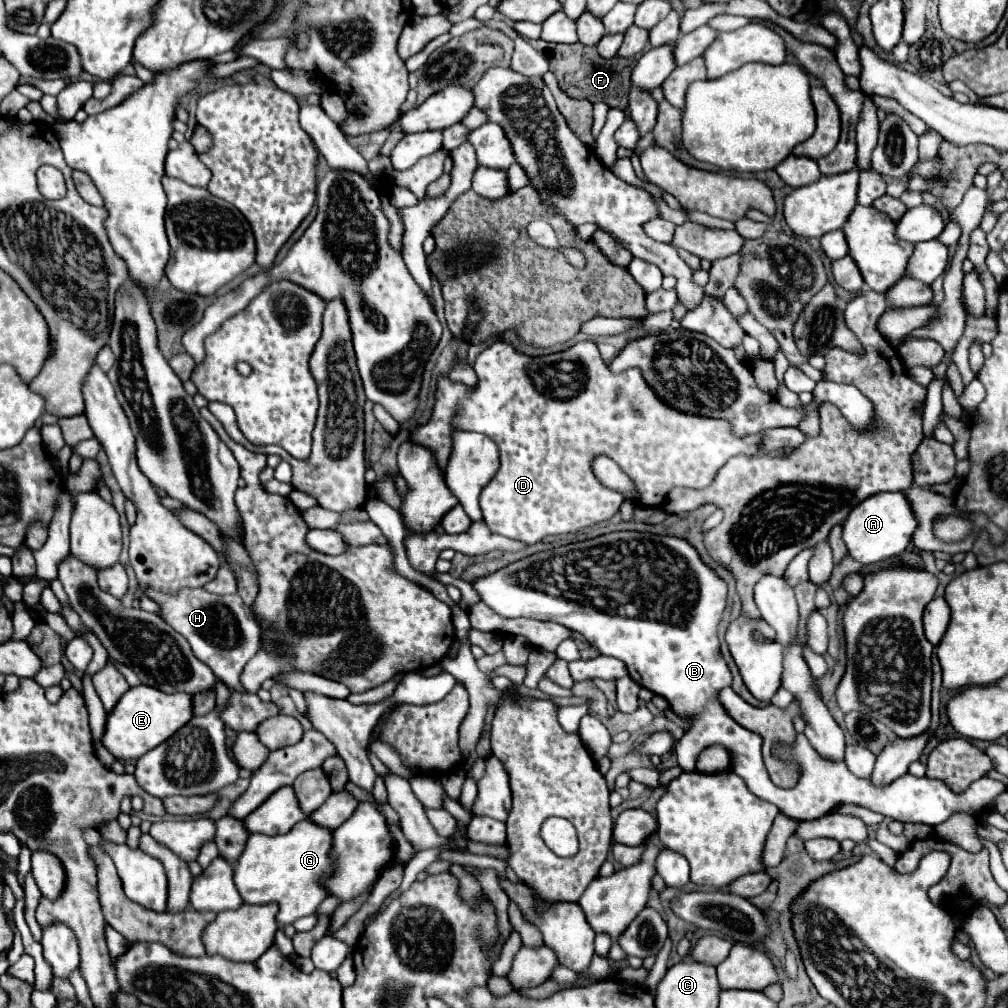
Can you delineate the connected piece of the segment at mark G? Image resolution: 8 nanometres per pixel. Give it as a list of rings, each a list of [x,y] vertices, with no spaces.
[[[302,820],[288,834],[252,834],[246,850],[234,864],[234,882],[242,900],[246,904],[270,904],[278,902],[278,922],[288,926],[302,916],[310,916],[328,898],[328,890],[322,878],[332,876],[336,864],[330,858],[332,852],[332,830],[314,824],[312,820]]]

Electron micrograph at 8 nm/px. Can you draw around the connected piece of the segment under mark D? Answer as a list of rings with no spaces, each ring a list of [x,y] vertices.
[[[496,340],[492,346],[488,346],[484,352],[478,354],[476,362],[474,362],[474,370],[476,370],[476,376],[478,376],[478,382],[474,388],[468,388],[466,384],[456,384],[452,382],[448,376],[438,376],[438,388],[436,388],[436,404],[434,404],[434,410],[432,410],[432,416],[430,420],[424,424],[424,426],[418,426],[416,430],[410,432],[410,440],[414,444],[420,444],[424,448],[428,448],[434,456],[436,456],[436,464],[440,466],[440,470],[444,472],[446,470],[446,464],[448,464],[448,456],[452,452],[452,434],[456,430],[468,430],[468,432],[480,432],[480,434],[486,434],[490,436],[496,444],[498,444],[498,450],[500,450],[500,470],[496,472],[496,476],[482,488],[482,494],[480,494],[480,508],[482,508],[482,514],[484,514],[484,522],[488,524],[488,528],[494,532],[494,534],[500,534],[500,536],[506,536],[506,538],[512,538],[512,540],[518,540],[518,542],[524,542],[524,544],[536,544],[540,542],[544,536],[548,534],[564,534],[564,532],[576,532],[576,530],[582,530],[586,526],[594,526],[598,522],[606,522],[610,520],[622,506],[624,502],[624,496],[616,490],[610,490],[606,488],[602,482],[598,482],[598,478],[594,476],[592,472],[592,462],[596,456],[608,456],[612,458],[624,474],[630,476],[630,480],[634,482],[636,486],[636,492],[640,496],[640,506],[644,508],[660,508],[662,502],[666,502],[666,496],[672,488],[676,486],[682,486],[682,488],[706,488],[712,484],[712,480],[716,478],[718,470],[726,464],[728,458],[736,456],[736,454],[744,454],[744,456],[756,456],[762,452],[762,434],[750,434],[750,436],[736,436],[732,432],[732,426],[728,420],[720,420],[720,418],[708,418],[708,416],[698,416],[698,414],[688,414],[688,412],[682,412],[678,408],[672,408],[668,406],[650,386],[648,382],[644,380],[640,368],[628,368],[620,374],[614,374],[610,370],[610,366],[602,360],[598,348],[594,342],[586,340],[586,342],[578,342],[574,344],[572,348],[564,350],[564,352],[556,352],[556,354],[546,354],[546,356],[526,356],[526,354],[520,354],[512,348],[512,344],[508,342],[502,342],[502,340]]]

